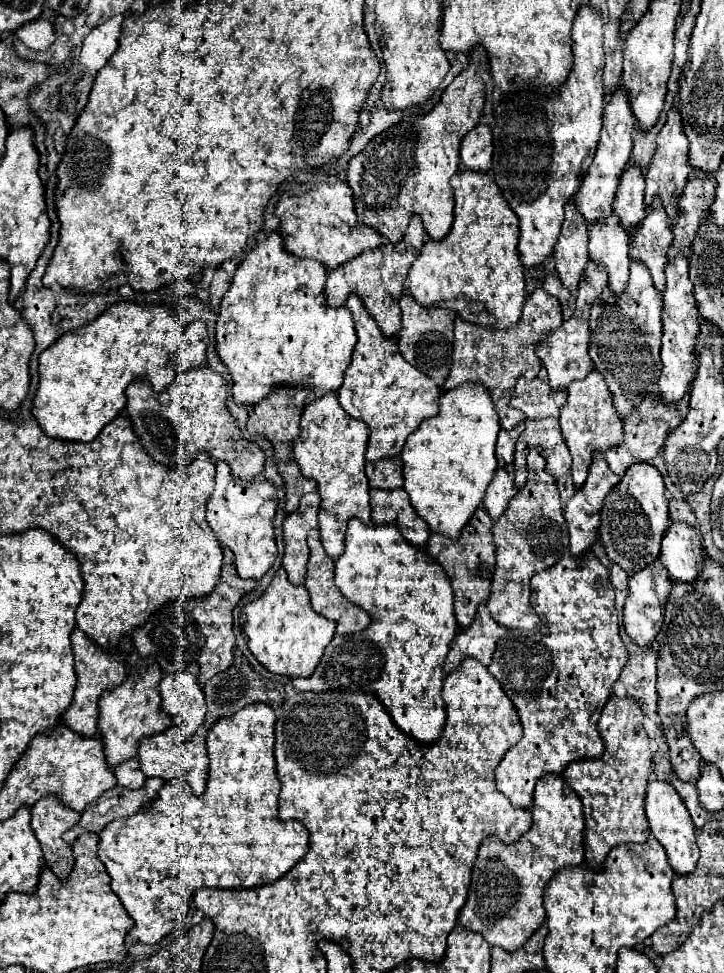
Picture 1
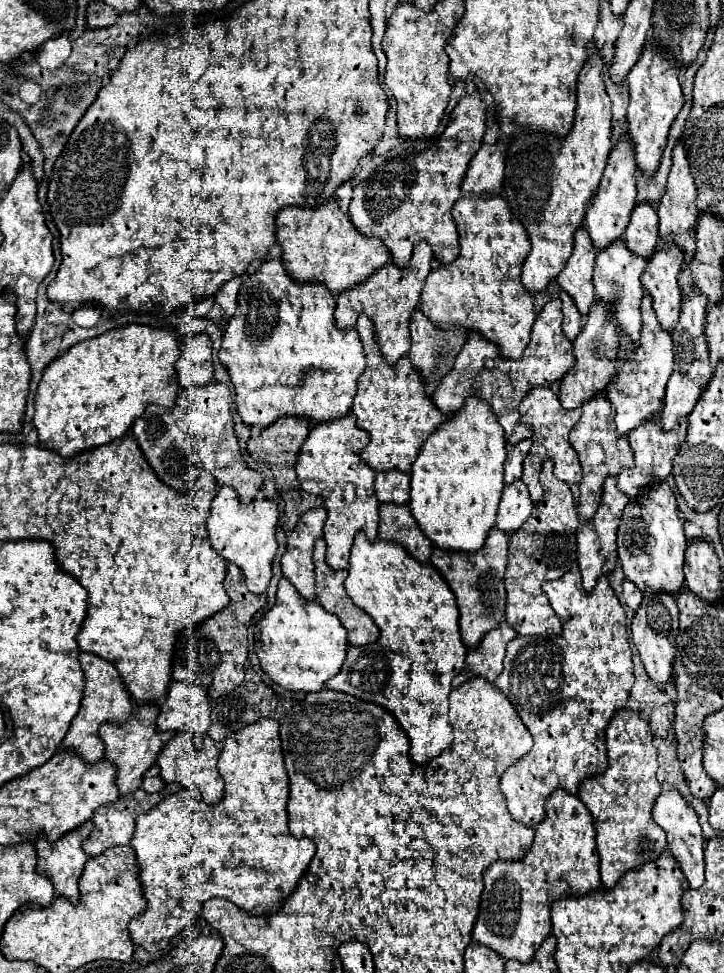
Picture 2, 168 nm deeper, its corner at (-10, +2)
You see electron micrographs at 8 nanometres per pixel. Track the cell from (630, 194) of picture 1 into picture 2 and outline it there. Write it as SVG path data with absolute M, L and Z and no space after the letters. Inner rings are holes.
M642 201L634 207L622 239L636 255L650 257L654 253L654 247L658 243L658 217L656 209L648 201Z

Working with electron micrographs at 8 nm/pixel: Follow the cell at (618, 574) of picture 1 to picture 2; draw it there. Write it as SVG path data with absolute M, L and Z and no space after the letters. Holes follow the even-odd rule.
M624 579L622 589L624 589L626 605L628 605L632 611L636 611L636 609L638 609L638 605L640 605L640 601L642 601L642 591L640 591L636 585L632 585L632 581L630 581L630 579Z

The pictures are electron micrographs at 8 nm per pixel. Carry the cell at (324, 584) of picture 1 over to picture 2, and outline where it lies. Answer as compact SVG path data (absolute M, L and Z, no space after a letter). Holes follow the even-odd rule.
M324 537L316 539L314 543L314 565L316 565L316 601L328 611L334 613L340 623L346 627L348 631L348 641L352 645L366 645L378 639L378 627L372 621L372 617L368 613L364 613L358 605L352 603L352 599L348 597L346 589L344 589L344 579L346 579L346 569L332 569L326 563L326 541Z

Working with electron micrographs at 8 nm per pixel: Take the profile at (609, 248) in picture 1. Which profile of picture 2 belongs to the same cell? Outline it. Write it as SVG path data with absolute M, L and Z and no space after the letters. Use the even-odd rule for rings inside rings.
M622 239L612 241L608 247L598 249L598 257L596 257L596 267L594 267L594 289L596 289L596 297L602 299L616 315L620 327L632 337L632 341L636 343L640 337L640 327L642 327L642 319L640 319L640 301L644 295L642 283L640 283L640 273L644 271L644 257L632 253L626 243Z

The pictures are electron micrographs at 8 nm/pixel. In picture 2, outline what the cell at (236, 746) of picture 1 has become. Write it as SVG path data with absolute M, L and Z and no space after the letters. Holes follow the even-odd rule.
M262 717L224 739L224 747L218 759L220 775L224 777L224 799L220 803L208 805L202 799L196 799L194 789L184 787L178 793L168 795L164 801L160 801L160 807L148 811L136 821L130 847L136 853L136 863L140 869L138 879L148 903L144 915L128 923L130 937L136 945L150 953L164 949L176 933L196 923L206 899L222 897L258 915L276 911L296 887L300 875L312 861L316 847L312 839L298 839L288 831L286 803L290 795L290 779L284 767L278 727L280 725L276 719Z

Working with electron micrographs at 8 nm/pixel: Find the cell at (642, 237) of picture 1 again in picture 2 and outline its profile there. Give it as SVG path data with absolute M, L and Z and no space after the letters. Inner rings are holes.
M656 249L642 273L642 285L652 295L654 311L664 329L674 329L680 315L680 287L676 277L682 263L682 249Z

